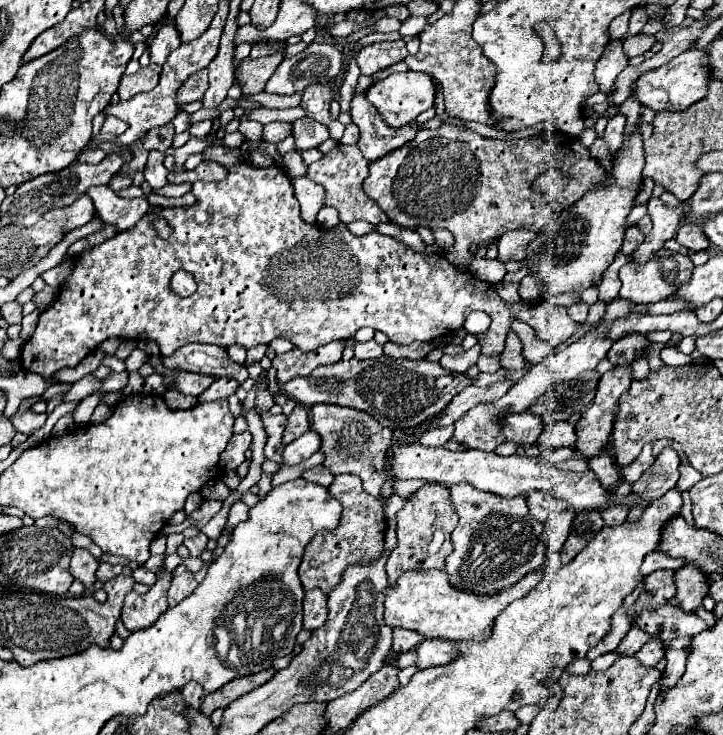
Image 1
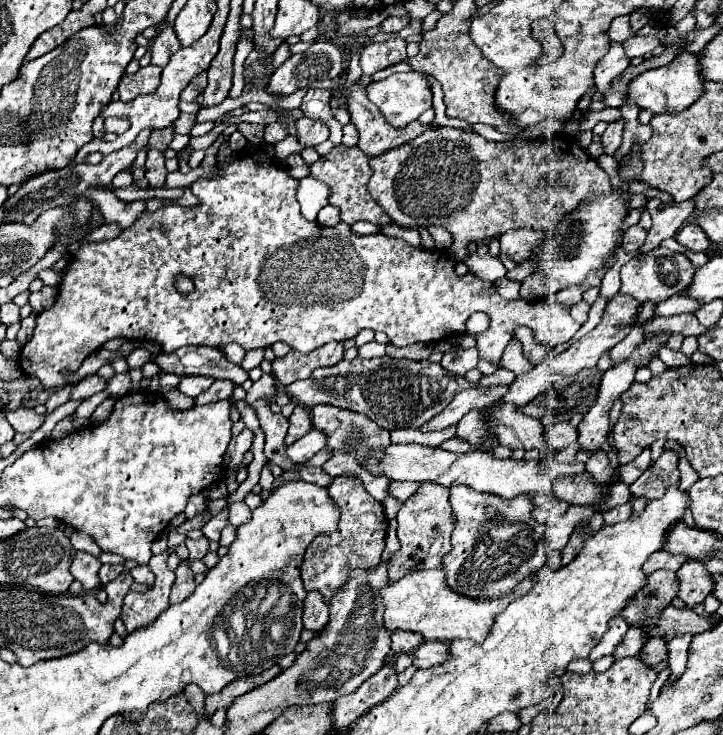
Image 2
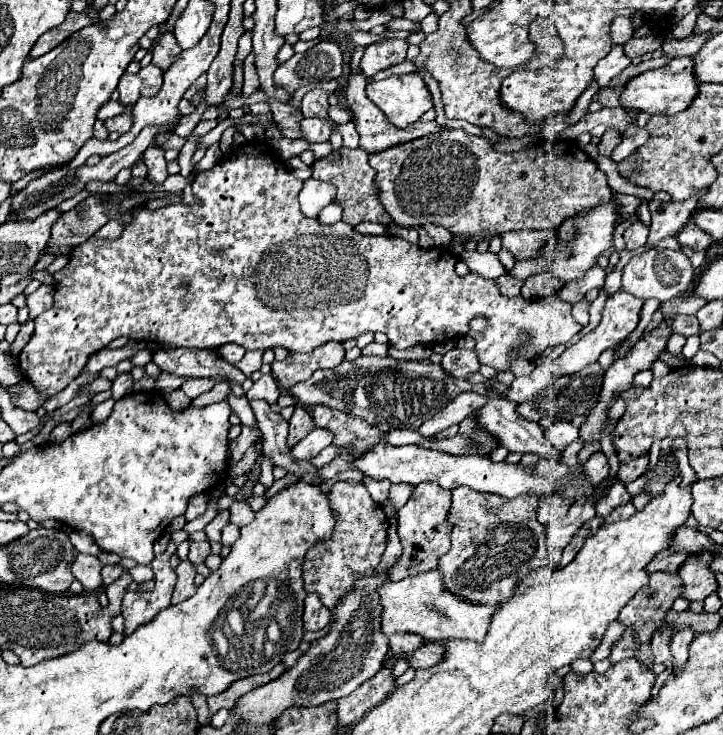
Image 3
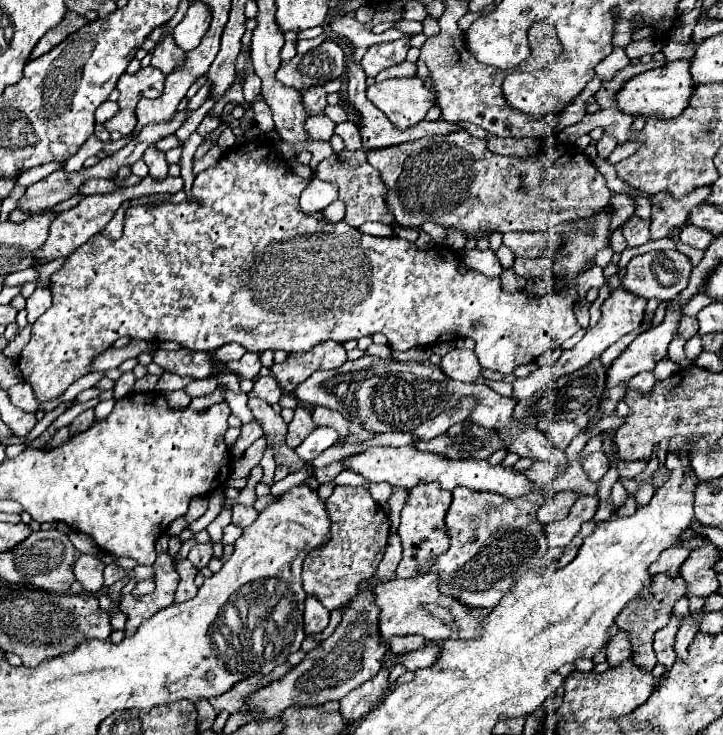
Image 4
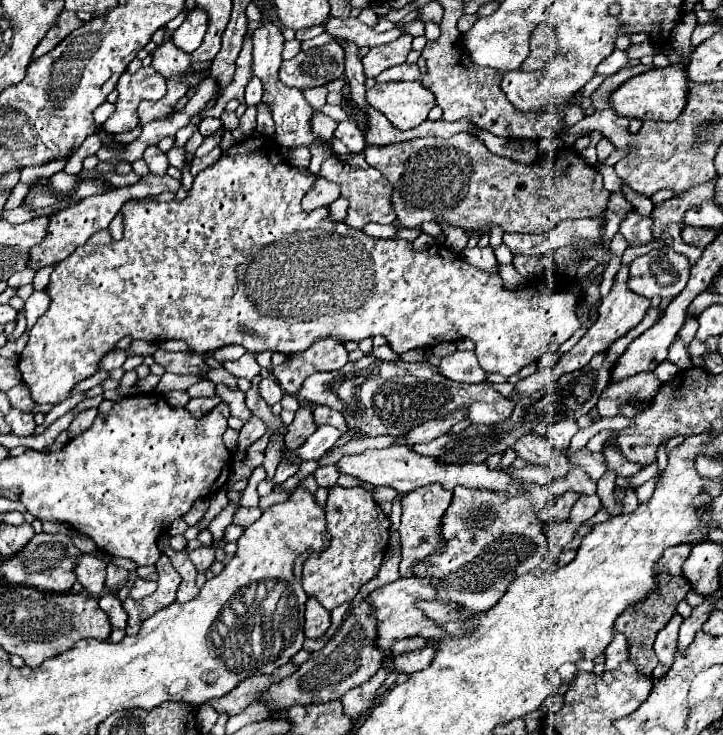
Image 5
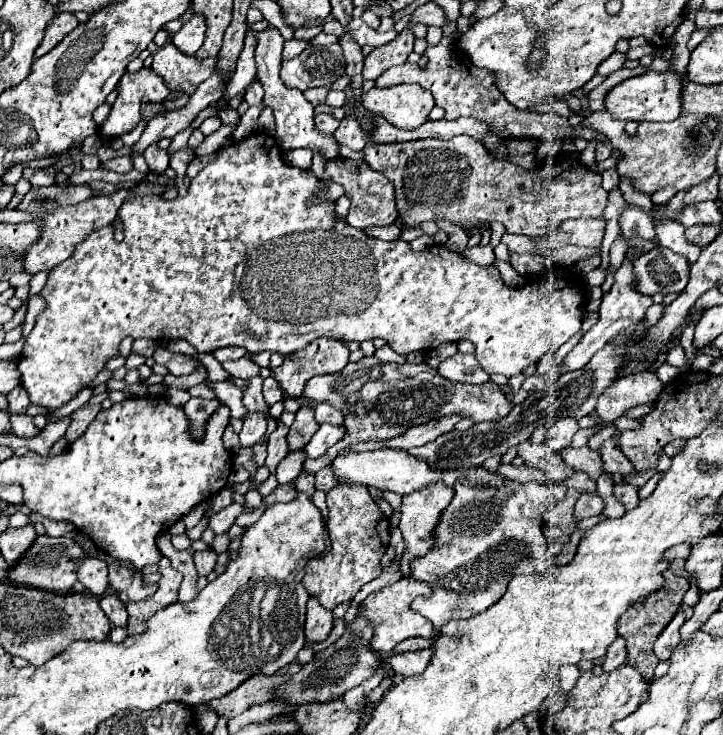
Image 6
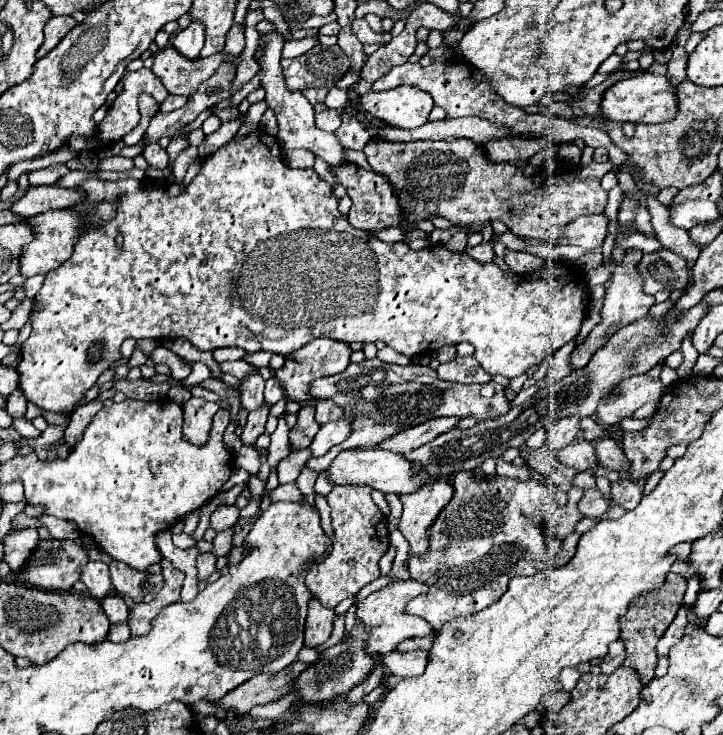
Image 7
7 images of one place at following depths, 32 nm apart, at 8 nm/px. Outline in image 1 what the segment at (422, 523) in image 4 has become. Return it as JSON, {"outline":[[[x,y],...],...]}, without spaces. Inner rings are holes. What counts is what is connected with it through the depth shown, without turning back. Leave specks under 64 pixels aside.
{"outline":[[[426,484],[422,486],[416,494],[412,494],[406,502],[406,506],[396,514],[396,536],[398,536],[398,546],[390,552],[388,562],[386,562],[386,572],[388,572],[388,584],[396,584],[402,572],[406,570],[442,570],[446,566],[446,556],[452,552],[452,540],[450,532],[456,526],[458,514],[452,506],[450,500],[450,490],[446,486],[438,484]]]}

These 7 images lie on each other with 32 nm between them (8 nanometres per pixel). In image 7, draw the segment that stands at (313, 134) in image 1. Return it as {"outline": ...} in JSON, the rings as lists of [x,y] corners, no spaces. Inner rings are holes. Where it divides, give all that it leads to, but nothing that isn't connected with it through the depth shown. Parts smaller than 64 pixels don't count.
{"outline":[[[324,110],[316,114],[316,126],[324,132],[336,132],[336,128],[340,126],[340,114],[336,110]]]}

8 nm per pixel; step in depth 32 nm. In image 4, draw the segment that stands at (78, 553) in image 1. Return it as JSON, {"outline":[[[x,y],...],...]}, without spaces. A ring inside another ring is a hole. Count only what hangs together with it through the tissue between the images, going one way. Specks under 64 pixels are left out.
{"outline":[[[80,554],[76,564],[74,564],[74,576],[76,580],[84,586],[86,592],[100,592],[102,586],[104,586],[104,580],[102,580],[102,570],[104,570],[104,564],[96,558],[96,556],[88,556],[88,554]]]}

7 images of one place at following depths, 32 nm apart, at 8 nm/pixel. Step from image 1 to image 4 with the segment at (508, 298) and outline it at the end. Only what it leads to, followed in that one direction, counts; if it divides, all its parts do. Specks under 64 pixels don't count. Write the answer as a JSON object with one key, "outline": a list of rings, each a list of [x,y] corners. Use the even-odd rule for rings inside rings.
{"outline":[[[506,268],[502,274],[500,274],[500,284],[502,284],[502,290],[506,294],[516,294],[522,290],[522,286],[526,284],[524,278],[518,278],[510,268]]]}

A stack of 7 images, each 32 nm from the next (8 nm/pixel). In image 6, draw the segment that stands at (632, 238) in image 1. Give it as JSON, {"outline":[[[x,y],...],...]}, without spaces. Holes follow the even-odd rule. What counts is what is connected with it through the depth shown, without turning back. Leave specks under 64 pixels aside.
{"outline":[[[632,204],[620,216],[620,232],[628,240],[634,236],[638,236],[642,240],[654,240],[656,238],[652,216],[646,214],[644,210],[640,210],[638,206],[632,206]]]}

